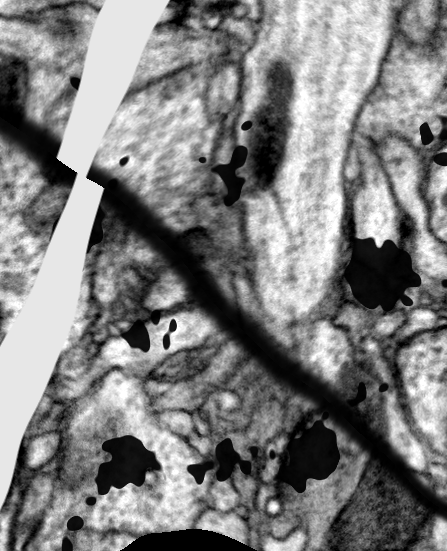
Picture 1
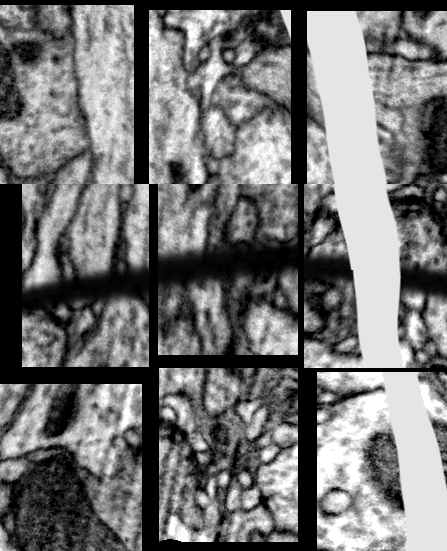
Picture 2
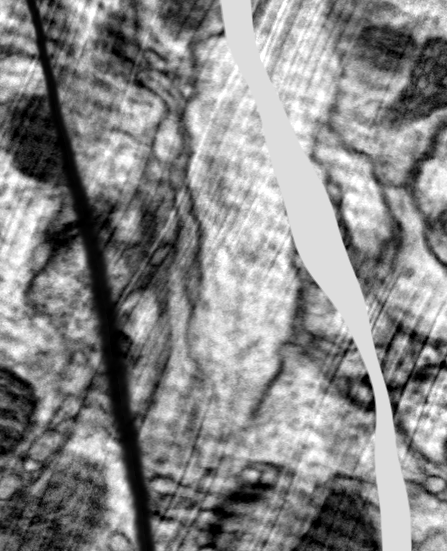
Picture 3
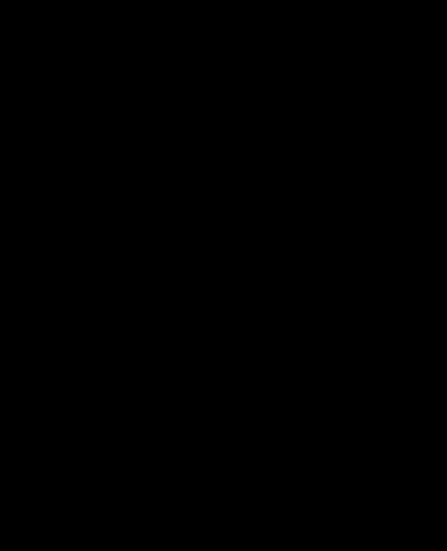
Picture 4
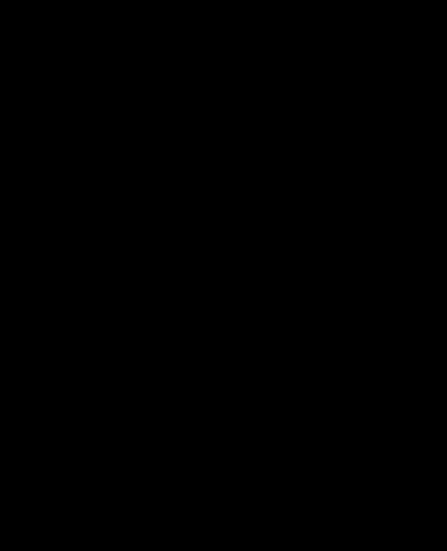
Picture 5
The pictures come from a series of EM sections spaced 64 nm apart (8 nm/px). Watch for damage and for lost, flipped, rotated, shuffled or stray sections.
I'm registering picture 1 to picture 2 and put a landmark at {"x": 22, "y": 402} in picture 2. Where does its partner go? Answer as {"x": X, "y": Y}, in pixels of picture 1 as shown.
{"x": 406, "y": 409}

